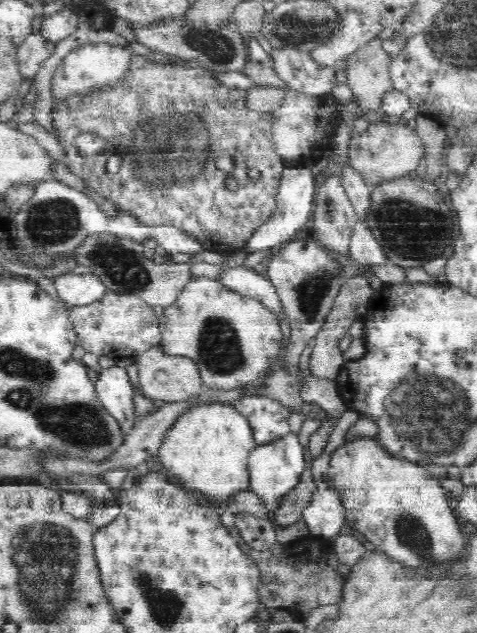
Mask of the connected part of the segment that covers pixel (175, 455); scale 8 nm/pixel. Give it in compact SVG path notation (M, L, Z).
M214 404L194 408L176 420L170 430L166 432L157 455L164 468L184 488L192 490L198 498L210 498L210 500L202 500L202 502L223 506L234 495L238 495L238 492L249 490L247 462L250 453L256 446L248 421L238 414L233 406Z

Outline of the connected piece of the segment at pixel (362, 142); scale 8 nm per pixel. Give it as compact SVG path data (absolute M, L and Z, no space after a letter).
M372 120L365 132L359 134L356 139L350 140L348 147L349 158L346 165L349 166L349 170L355 172L363 182L372 187L411 174L424 152L422 140L417 136L416 131L401 124L384 122L375 124Z

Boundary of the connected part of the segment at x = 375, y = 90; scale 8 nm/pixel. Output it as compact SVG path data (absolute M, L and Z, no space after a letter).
M376 35L371 41L360 45L346 57L347 83L354 96L358 98L359 106L365 110L367 109L371 114L380 112L384 96L395 90L394 82L392 82L389 73L390 63L394 56L384 49L382 42L384 40Z

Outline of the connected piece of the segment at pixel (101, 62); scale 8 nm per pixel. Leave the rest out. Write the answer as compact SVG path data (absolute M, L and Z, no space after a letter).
M90 44L76 48L68 54L62 66L54 72L51 86L52 94L54 94L54 98L65 97L75 92L81 93L94 87L107 85L126 70L131 57L131 50L122 45Z

